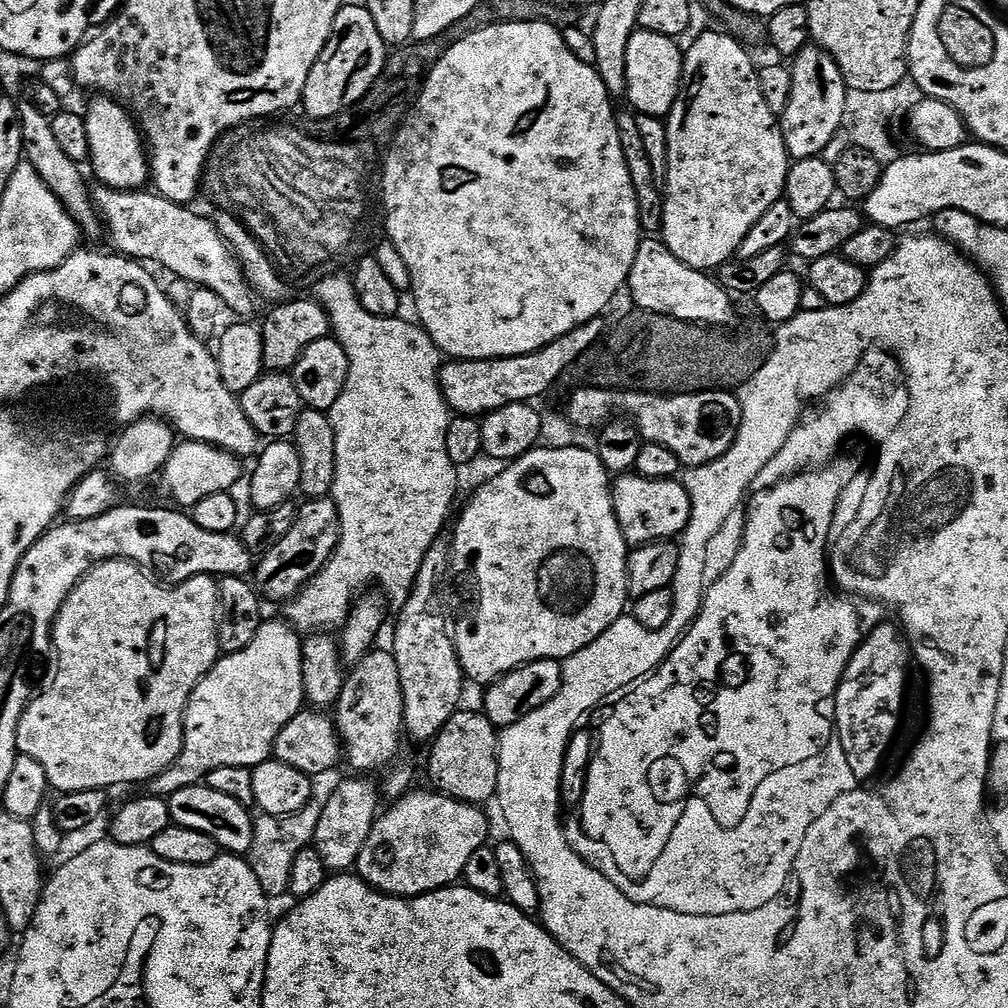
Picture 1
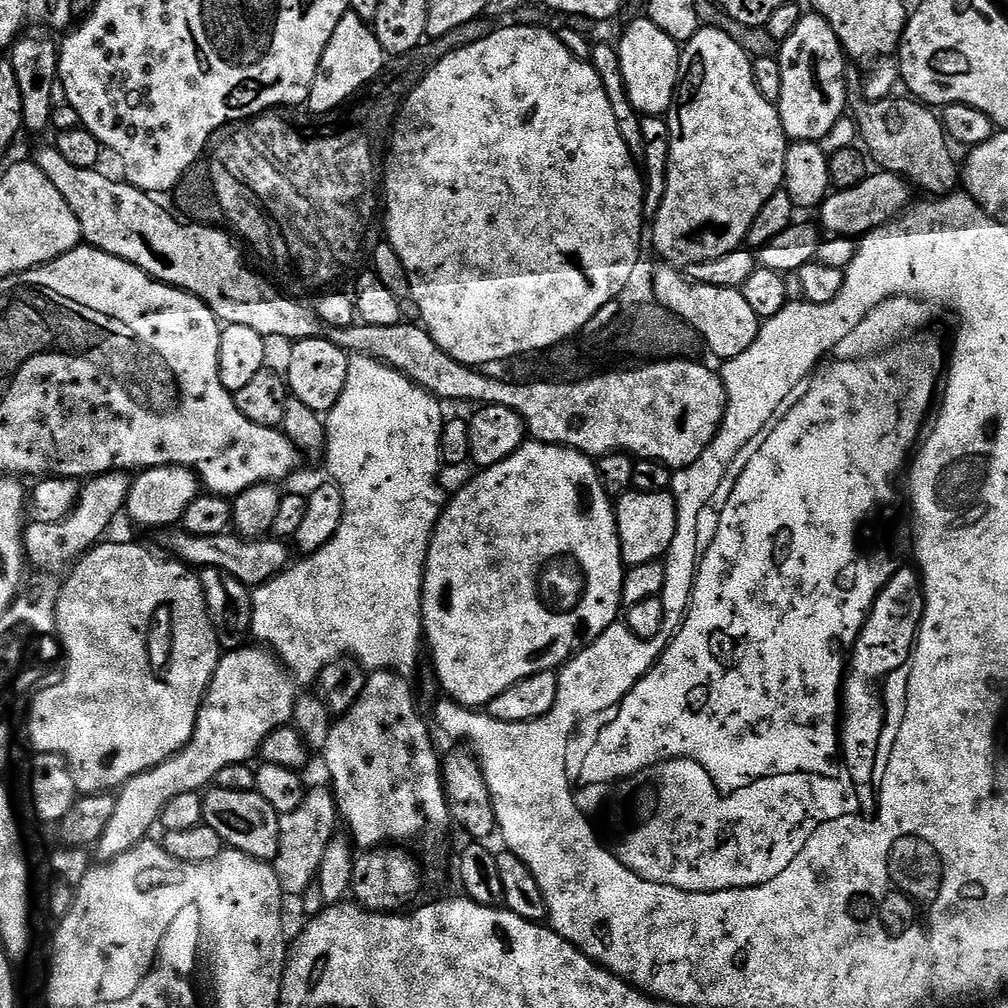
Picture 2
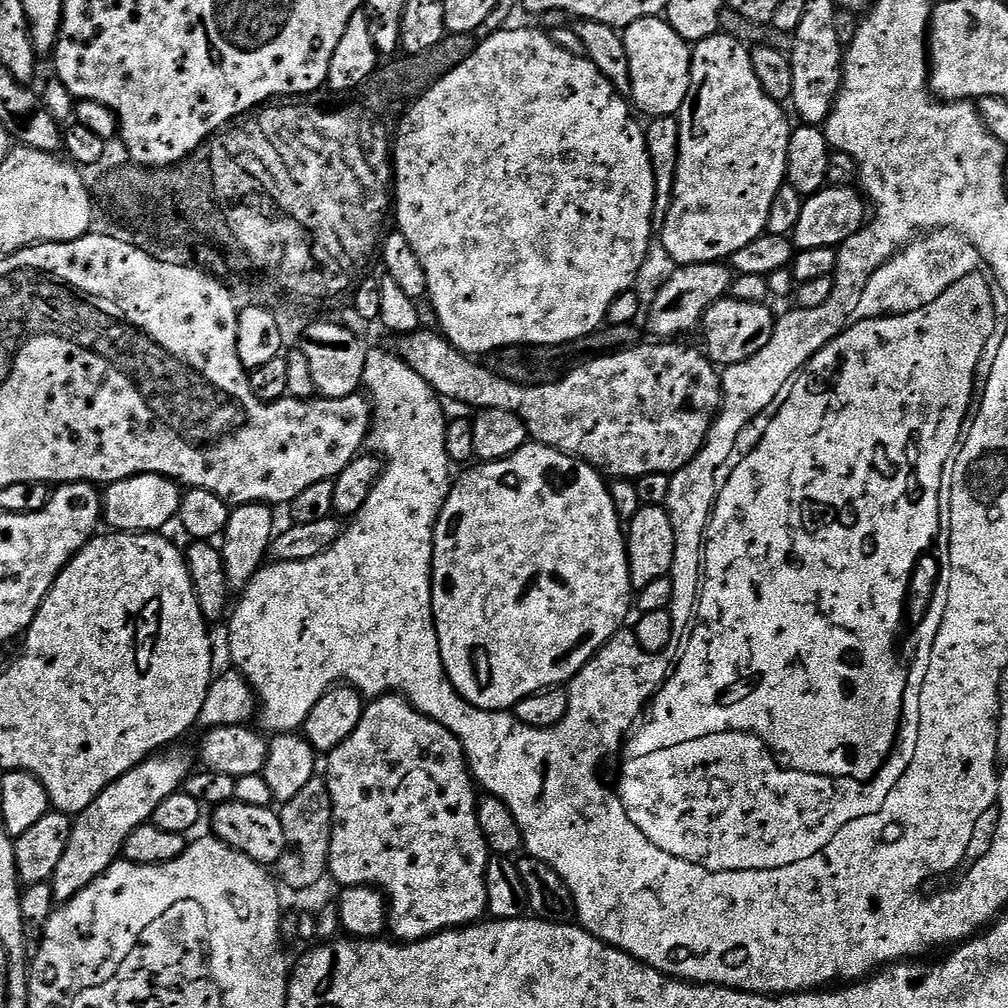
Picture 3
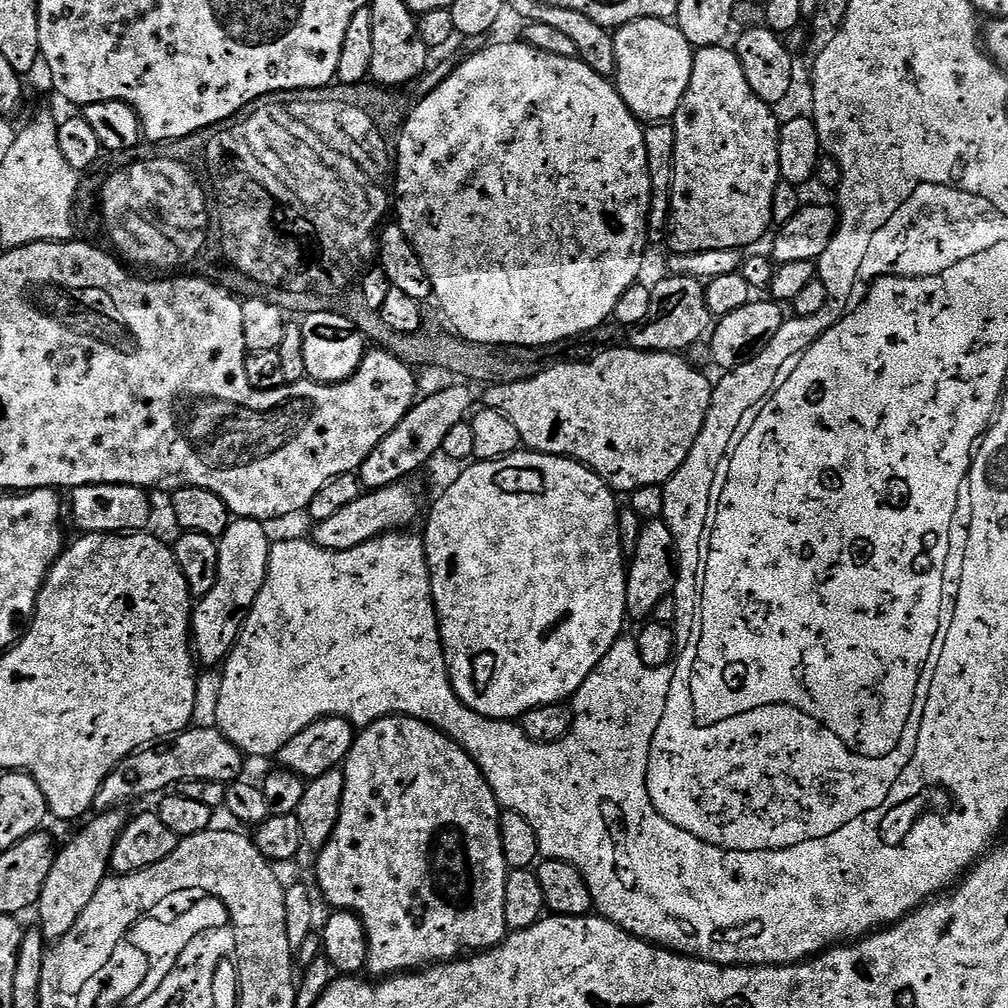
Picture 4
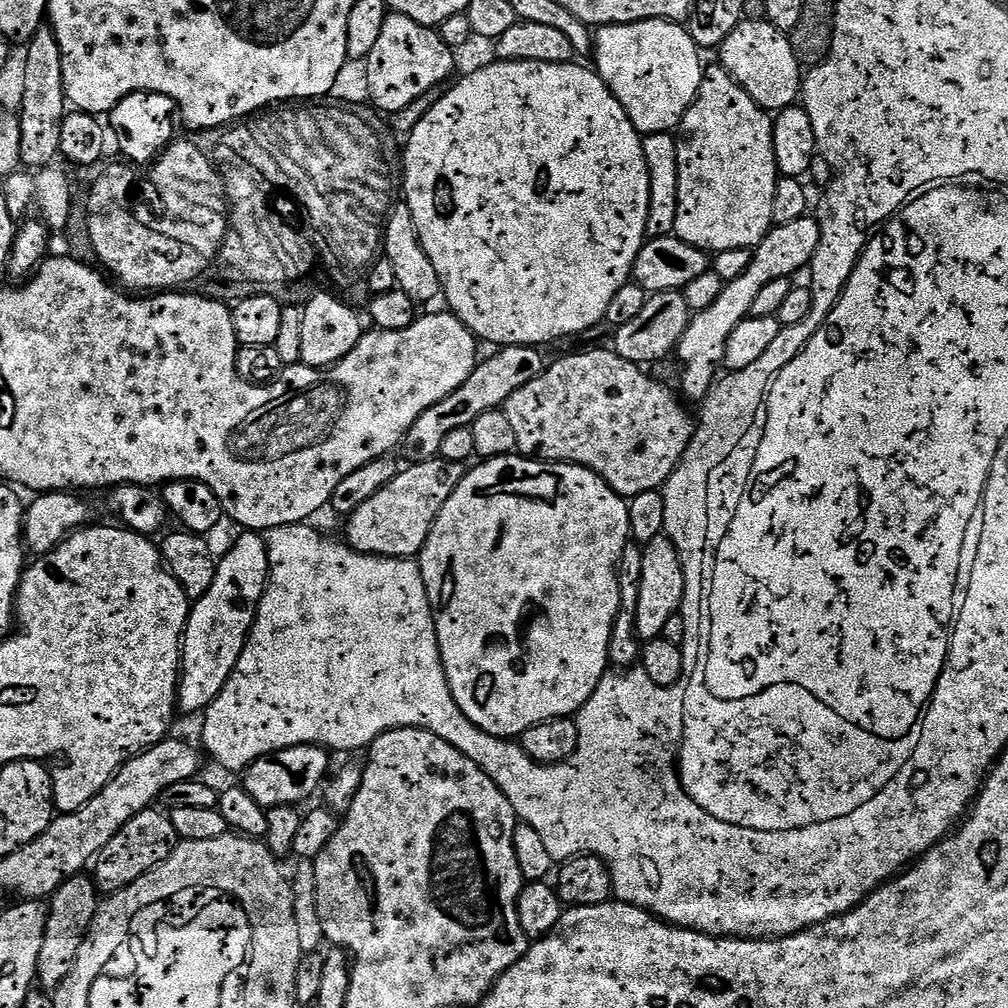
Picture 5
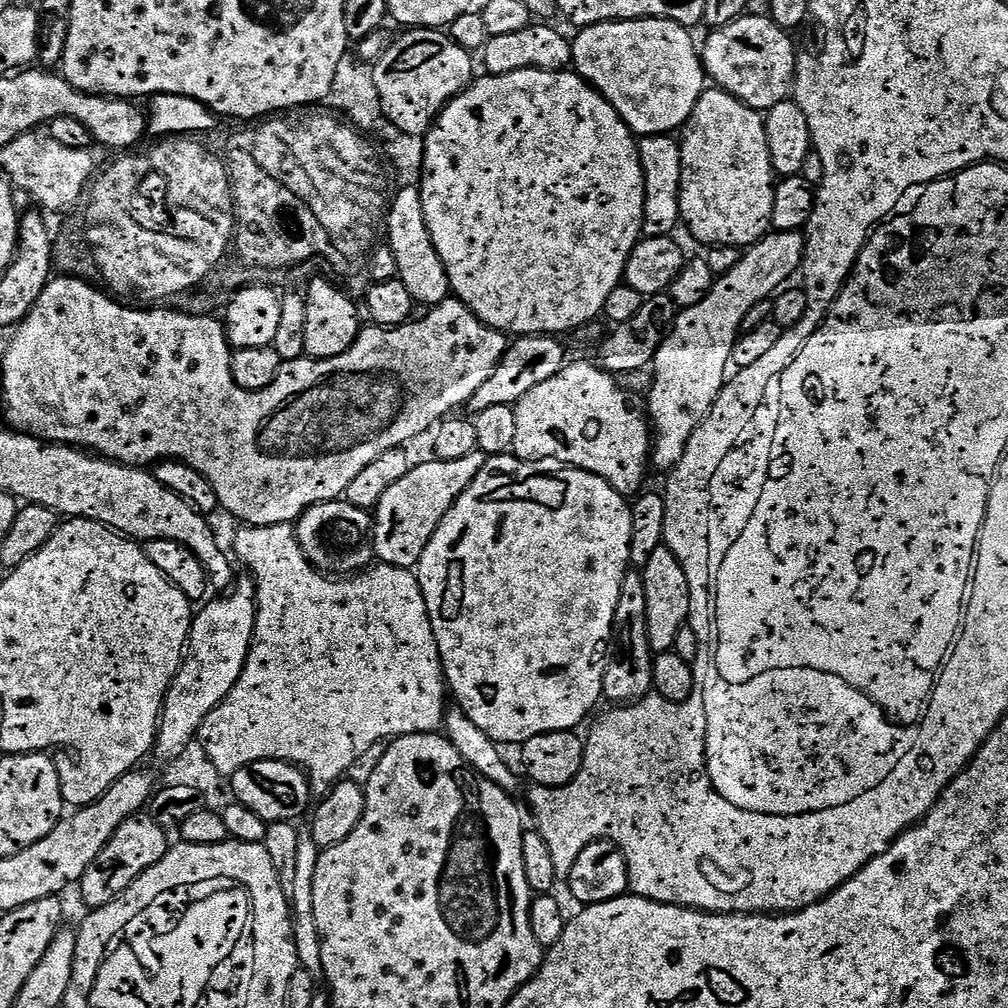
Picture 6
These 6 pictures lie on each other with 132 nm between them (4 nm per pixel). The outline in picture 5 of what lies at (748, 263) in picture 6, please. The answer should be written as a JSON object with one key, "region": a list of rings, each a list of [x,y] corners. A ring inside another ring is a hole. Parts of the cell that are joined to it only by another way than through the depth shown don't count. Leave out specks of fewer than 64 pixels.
{"region":[[[809,214],[798,218],[798,222],[786,222],[773,227],[762,243],[755,248],[750,266],[738,278],[727,281],[718,294],[718,302],[704,312],[697,312],[689,319],[688,328],[682,334],[678,357],[684,363],[684,373],[680,376],[680,388],[685,401],[703,401],[704,397],[712,390],[717,379],[717,368],[723,365],[726,338],[734,334],[734,326],[742,322],[744,317],[751,313],[754,298],[770,282],[778,278],[795,277],[795,272],[800,272],[811,265],[814,254],[818,250],[820,241],[820,222],[815,215]]]}

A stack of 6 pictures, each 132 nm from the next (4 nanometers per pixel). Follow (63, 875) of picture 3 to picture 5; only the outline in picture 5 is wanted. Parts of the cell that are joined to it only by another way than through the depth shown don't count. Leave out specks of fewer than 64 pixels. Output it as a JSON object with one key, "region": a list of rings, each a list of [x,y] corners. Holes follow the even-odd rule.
{"region":[[[88,874],[72,876],[59,890],[52,893],[47,906],[48,917],[42,938],[42,951],[38,953],[36,980],[41,989],[55,990],[70,974],[78,958],[78,950],[82,950],[82,942],[96,917],[98,907],[96,883]]]}

